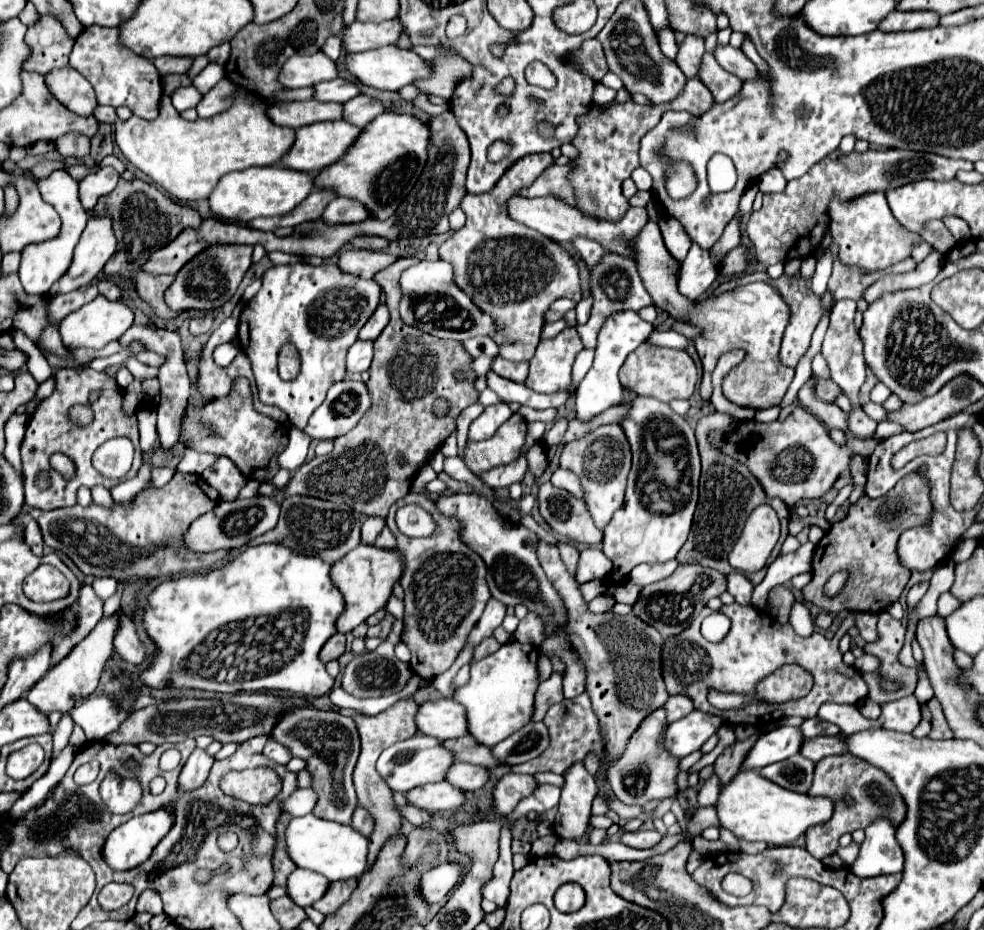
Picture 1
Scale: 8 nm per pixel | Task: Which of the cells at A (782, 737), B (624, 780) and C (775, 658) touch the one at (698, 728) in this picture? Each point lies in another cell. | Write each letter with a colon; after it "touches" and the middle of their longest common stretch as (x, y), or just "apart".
A: apart
B: touches (665, 747)
C: touches (711, 714)

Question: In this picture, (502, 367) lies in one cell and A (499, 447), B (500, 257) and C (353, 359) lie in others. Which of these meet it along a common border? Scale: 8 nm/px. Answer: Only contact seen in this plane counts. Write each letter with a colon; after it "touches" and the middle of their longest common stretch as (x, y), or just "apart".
A: apart
B: touches (512, 360)
C: apart

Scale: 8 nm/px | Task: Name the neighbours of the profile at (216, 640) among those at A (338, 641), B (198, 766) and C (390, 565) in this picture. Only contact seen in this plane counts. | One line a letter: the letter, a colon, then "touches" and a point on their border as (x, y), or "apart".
A: touches (322, 648)
B: apart
C: touches (341, 596)

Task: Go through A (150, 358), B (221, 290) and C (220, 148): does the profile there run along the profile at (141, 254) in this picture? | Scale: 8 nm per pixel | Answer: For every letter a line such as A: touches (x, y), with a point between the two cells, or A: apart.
A: apart
B: touches (166, 302)
C: touches (159, 187)

